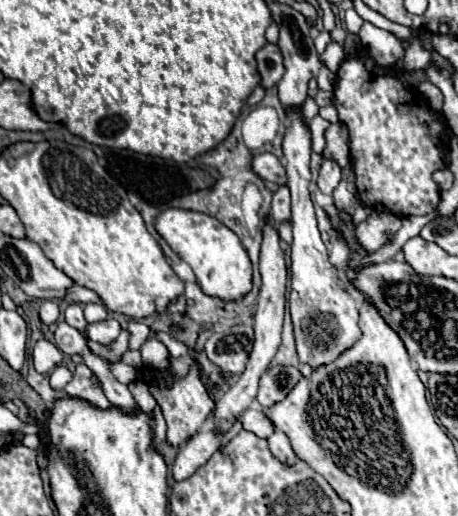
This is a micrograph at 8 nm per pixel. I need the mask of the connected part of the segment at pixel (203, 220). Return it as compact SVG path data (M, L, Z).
M170 208L156 218L156 230L168 242L168 246L184 262L190 264L204 294L222 298L224 302L234 302L234 300L242 300L252 290L250 258L242 248L238 236L216 218L202 212Z

